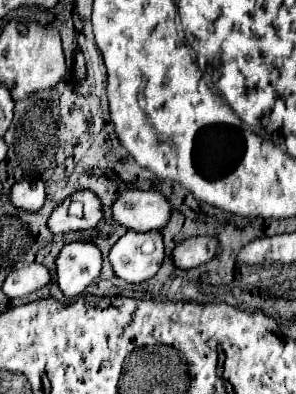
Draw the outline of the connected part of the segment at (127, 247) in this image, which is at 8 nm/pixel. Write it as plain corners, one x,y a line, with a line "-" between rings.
126,231
110,251
110,263
116,277
128,283
142,283
154,277
164,261
162,231

